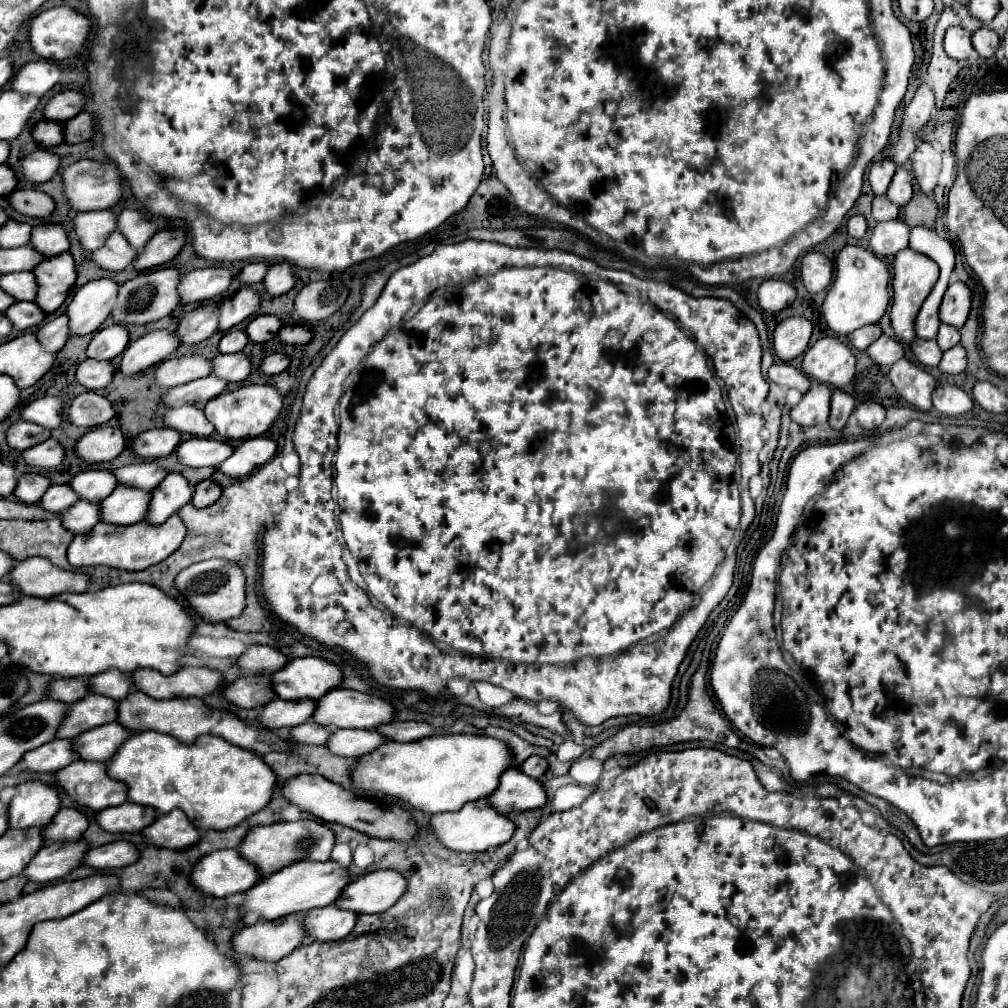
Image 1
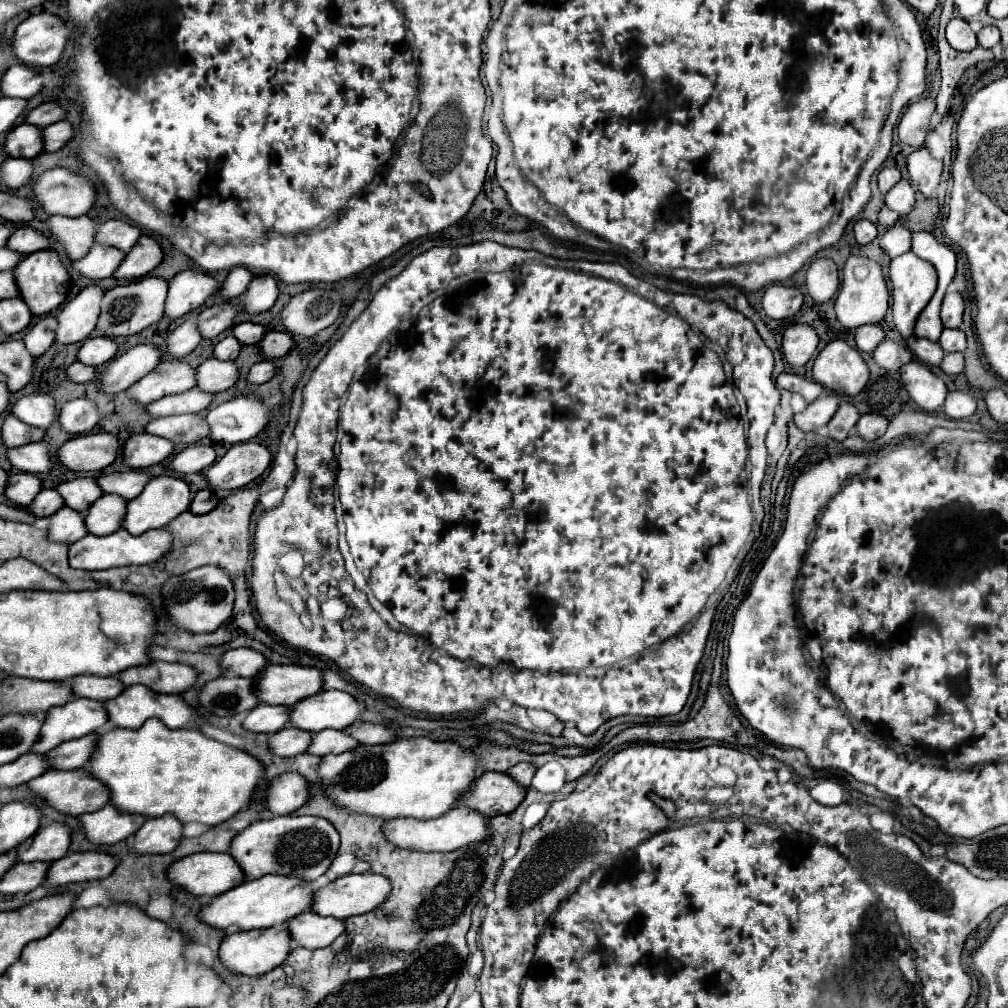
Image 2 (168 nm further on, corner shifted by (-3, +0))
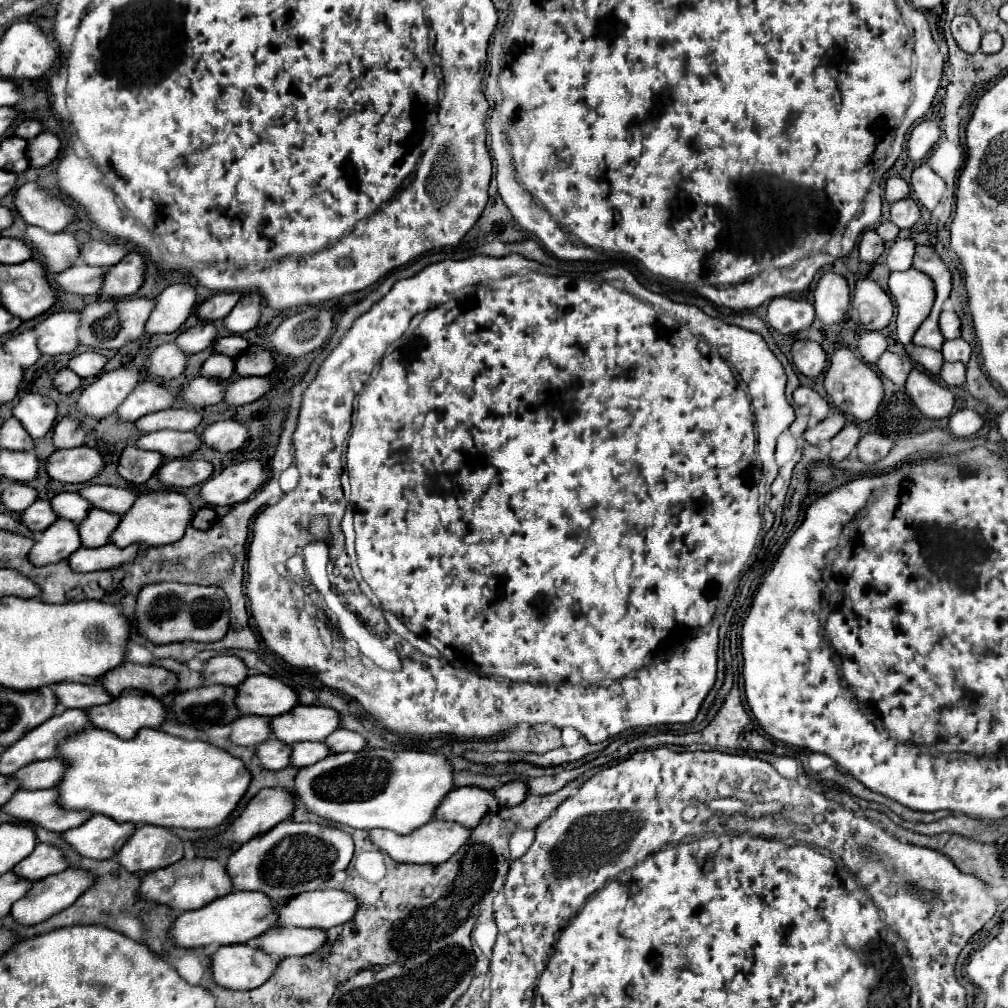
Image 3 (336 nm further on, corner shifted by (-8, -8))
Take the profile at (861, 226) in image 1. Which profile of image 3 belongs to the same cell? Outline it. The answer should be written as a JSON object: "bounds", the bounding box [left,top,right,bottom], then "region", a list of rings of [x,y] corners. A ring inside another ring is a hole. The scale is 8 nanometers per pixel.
{"bounds":[858,230,884,264],"region":[[[866,230],[862,234],[862,240],[860,240],[858,248],[860,248],[860,260],[872,264],[880,258],[880,254],[884,250],[884,240],[880,240],[876,230]]]}

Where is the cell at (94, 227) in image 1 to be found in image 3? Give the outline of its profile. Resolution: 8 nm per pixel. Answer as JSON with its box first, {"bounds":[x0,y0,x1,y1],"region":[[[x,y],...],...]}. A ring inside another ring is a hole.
{"bounds":[26,226,80,272],"region":[[[28,226],[26,242],[32,244],[44,256],[44,262],[52,272],[62,272],[80,258],[80,244],[70,232],[50,234],[44,232],[44,228]]]}

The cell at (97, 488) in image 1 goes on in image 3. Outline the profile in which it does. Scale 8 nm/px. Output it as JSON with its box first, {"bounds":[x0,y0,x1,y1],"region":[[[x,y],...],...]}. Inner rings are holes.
{"bounds":[52,492,92,524],"region":[[[60,492],[52,498],[52,508],[60,518],[80,524],[80,520],[88,516],[92,504],[84,500],[84,496],[80,496],[78,492]]]}

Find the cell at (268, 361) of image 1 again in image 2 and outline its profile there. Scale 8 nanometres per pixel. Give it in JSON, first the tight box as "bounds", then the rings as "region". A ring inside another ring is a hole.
{"bounds":[247,360,275,384],"region":[[[261,360],[257,364],[251,366],[251,370],[247,372],[247,382],[249,384],[265,384],[275,376],[275,364],[271,360]]]}

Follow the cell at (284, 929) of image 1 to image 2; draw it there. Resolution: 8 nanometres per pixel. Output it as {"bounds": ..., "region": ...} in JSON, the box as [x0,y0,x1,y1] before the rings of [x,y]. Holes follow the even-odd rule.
{"bounds":[219,926,291,976],"region":[[[273,926],[265,930],[251,930],[251,932],[235,932],[231,936],[225,936],[219,948],[219,960],[233,972],[233,974],[245,974],[245,976],[261,976],[271,972],[273,968],[281,966],[289,952],[291,952],[291,936],[287,936],[287,928]]]}

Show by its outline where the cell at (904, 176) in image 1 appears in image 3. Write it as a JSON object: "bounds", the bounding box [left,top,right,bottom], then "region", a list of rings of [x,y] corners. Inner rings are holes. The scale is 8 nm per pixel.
{"bounds":[890,198,920,228],"region":[[[904,198],[890,206],[890,220],[898,228],[912,228],[920,220],[920,208],[914,198]]]}

